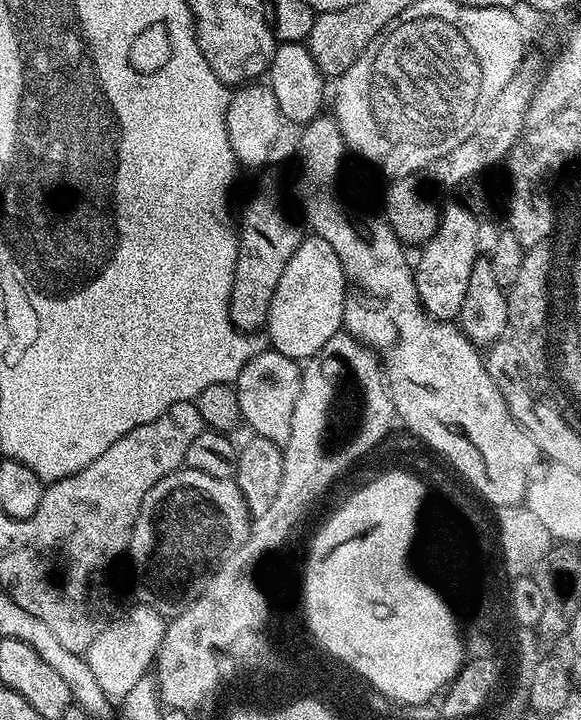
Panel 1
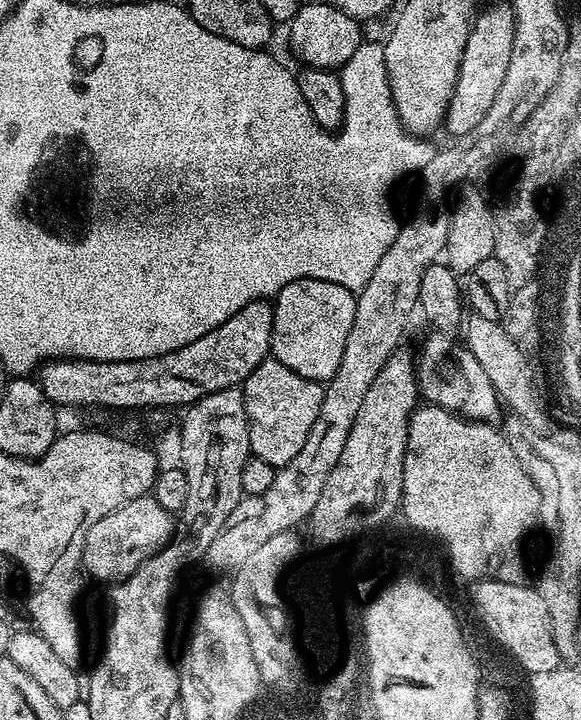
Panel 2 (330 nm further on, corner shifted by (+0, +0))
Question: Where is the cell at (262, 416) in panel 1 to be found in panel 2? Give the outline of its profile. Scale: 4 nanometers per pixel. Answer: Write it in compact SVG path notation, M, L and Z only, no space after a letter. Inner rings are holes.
M275 358L262 361L242 385L251 455L277 470L294 462L298 450L302 450L310 438L311 426L321 409L324 389L321 381L294 374L290 366L282 366L282 362Z

